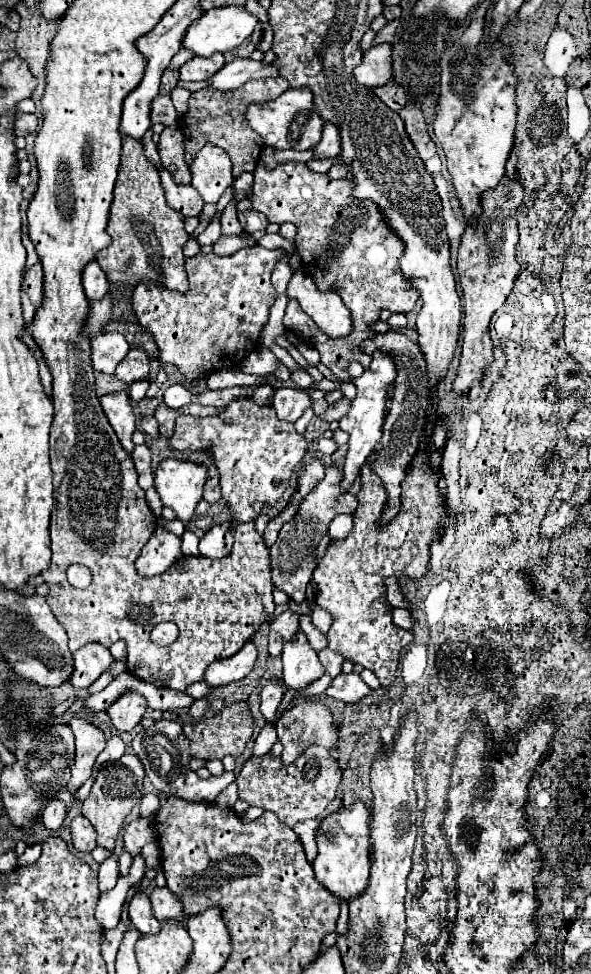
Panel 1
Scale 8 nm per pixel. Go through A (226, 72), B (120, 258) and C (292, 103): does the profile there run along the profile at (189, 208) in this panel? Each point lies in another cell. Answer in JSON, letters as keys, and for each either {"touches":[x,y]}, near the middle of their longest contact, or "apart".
{"A":"apart","B":{"touches":[166,196]},"C":"apart"}

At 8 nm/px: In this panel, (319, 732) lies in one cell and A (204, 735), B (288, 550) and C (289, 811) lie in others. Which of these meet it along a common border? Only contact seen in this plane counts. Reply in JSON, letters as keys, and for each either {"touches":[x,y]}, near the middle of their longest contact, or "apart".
{"A":"apart","B":"apart","C":{"touches":[303,751]}}

